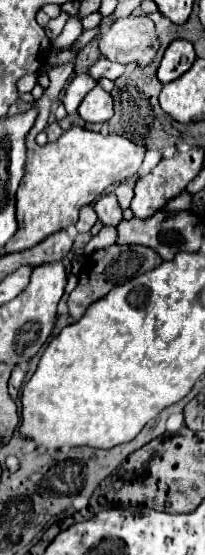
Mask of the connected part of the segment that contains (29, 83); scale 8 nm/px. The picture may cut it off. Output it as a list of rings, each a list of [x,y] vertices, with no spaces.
[[[36,73],[27,74],[17,82],[17,89],[20,94],[29,93],[36,85],[38,75]]]

